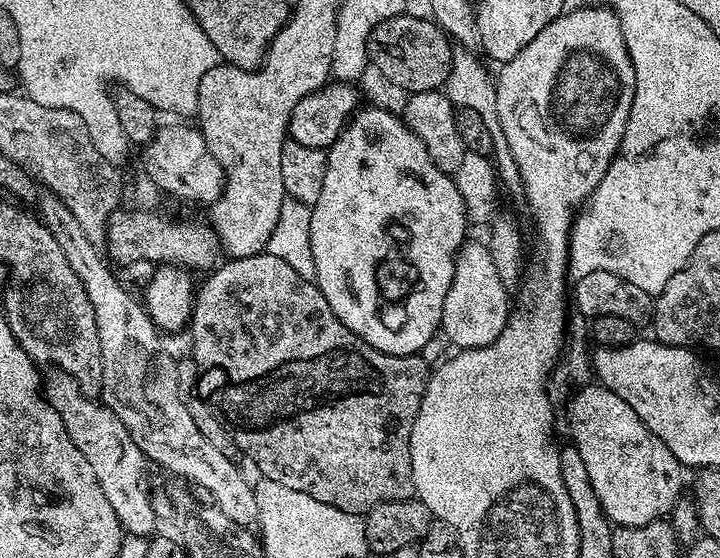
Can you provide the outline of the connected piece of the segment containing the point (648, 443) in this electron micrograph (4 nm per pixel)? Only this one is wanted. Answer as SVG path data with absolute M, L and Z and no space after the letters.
M591 382L580 393L578 391L568 400L568 432L572 435L571 447L582 454L582 462L586 462L586 472L590 474L590 486L594 486L594 494L598 494L598 502L602 510L608 515L613 525L621 528L637 528L646 526L650 522L667 517L676 501L681 499L684 488L684 465L670 454L666 442L658 438L630 410L630 405L622 402L614 390L604 387L599 382Z

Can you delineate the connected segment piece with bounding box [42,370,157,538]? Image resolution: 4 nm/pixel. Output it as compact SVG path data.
M52 370L49 373L49 376L47 373L42 380L42 395L50 402L50 406L54 406L54 410L58 410L58 418L62 418L62 426L66 426L66 434L70 434L74 446L78 446L78 450L86 454L86 462L90 462L90 467L94 469L98 486L102 486L102 494L106 494L107 501L114 508L114 514L118 516L118 522L129 536L151 537L157 531L156 512L152 509L152 496L148 493L147 482L144 481L146 458L142 450L138 450L126 426L122 426L120 419L103 402L97 402L95 399L92 401L90 397L84 396L83 390L80 389L81 381L77 377L59 370Z

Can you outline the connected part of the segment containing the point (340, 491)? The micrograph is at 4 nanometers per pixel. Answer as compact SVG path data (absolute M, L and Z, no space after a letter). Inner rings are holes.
M262 251L253 256L237 256L235 258L225 259L225 264L221 263L204 280L204 285L197 287L194 292L194 303L192 306L192 318L190 321L190 329L192 328L192 353L191 359L195 361L197 369L208 380L212 380L212 385L208 388L206 393L206 400L212 405L216 415L223 421L224 427L227 428L230 438L236 444L237 449L241 453L244 452L252 459L252 464L257 468L259 475L273 482L278 482L281 486L286 486L288 489L300 490L305 494L310 494L311 497L318 499L319 502L324 502L328 506L337 507L338 510L350 511L359 514L367 514L371 508L377 508L379 504L386 502L394 502L395 500L411 500L418 488L418 481L412 471L412 459L410 458L410 434L414 426L414 418L418 414L418 410L422 406L422 398L424 391L428 385L428 377L430 375L430 367L423 359L423 355L417 354L415 356L391 356L382 350L374 350L374 346L370 346L362 338L358 338L358 334L354 334L354 330L350 330L340 321L338 314L334 314L334 310L330 310L330 302L326 302L326 298L322 294L322 290L312 280L302 278L302 274L298 274L298 270L292 269L287 262L282 262L282 258L274 258L274 254Z

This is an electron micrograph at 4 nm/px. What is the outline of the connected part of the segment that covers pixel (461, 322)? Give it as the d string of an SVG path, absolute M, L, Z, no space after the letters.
M465 239L456 255L454 278L450 282L450 290L446 290L446 302L442 302L440 332L456 350L490 346L490 342L502 334L510 315L510 293L498 276L488 245L483 239L472 239Z

